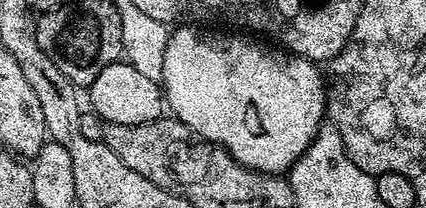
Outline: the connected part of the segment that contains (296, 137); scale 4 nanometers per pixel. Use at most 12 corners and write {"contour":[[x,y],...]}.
{"contour":[[178,25],[173,118],[240,165],[289,172],[326,115],[319,64]]}

